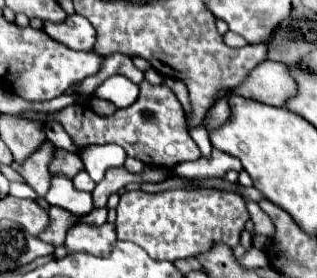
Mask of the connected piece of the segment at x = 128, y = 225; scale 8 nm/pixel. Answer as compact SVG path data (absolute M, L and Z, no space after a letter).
M173 189L163 193L145 193L145 191L123 193L117 205L115 225L117 225L117 239L131 241L143 247L151 259L175 261L175 259L185 259L201 251L207 251L209 245L217 241L223 241L233 249L239 243L239 235L245 229L247 219L249 219L249 213L245 209L241 195L237 193L219 191L219 189Z

